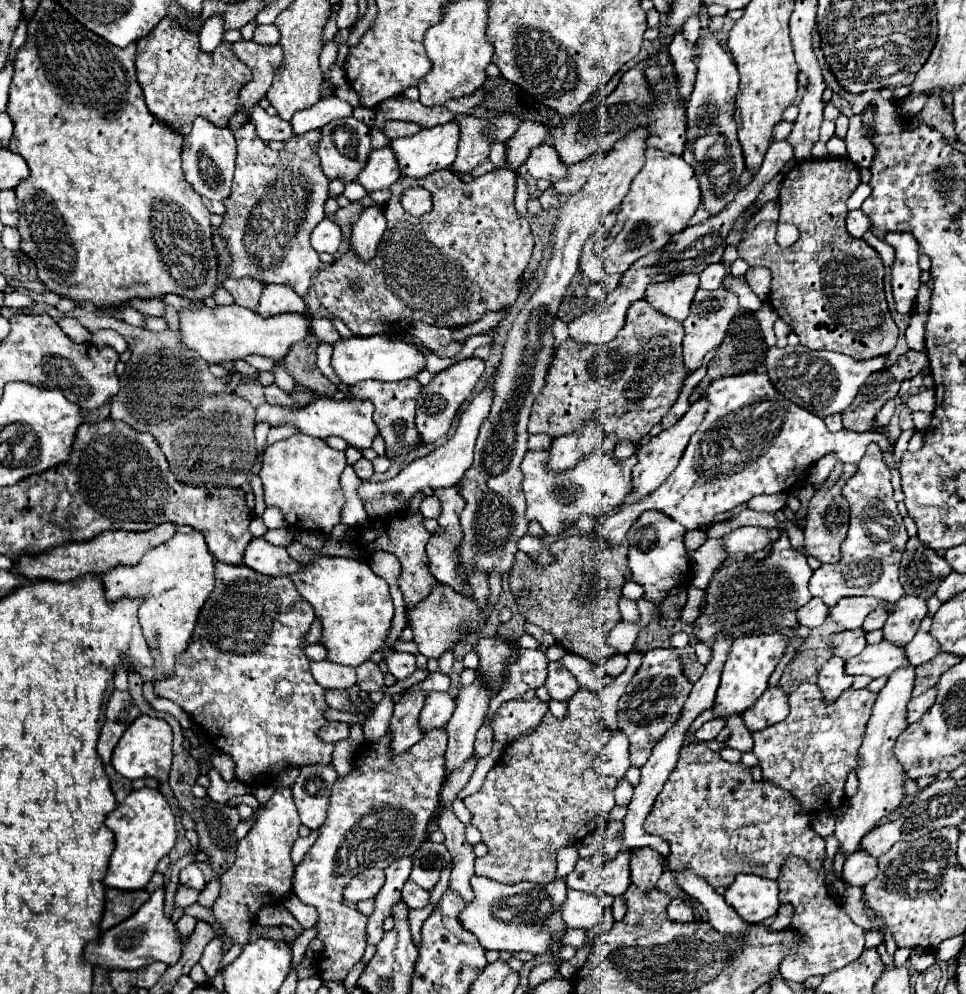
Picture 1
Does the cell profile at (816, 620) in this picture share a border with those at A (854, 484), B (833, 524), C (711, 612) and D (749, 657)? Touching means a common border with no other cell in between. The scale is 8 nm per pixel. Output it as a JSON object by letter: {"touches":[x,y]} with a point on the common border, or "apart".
{"A":{"touches":[821,600]},"B":"apart","C":{"touches":[799,609]},"D":{"touches":[804,626]}}

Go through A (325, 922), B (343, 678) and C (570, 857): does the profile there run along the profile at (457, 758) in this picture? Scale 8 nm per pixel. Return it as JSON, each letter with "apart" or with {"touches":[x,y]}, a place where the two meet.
{"A":{"touches":[445,751]},"B":"apart","C":"apart"}

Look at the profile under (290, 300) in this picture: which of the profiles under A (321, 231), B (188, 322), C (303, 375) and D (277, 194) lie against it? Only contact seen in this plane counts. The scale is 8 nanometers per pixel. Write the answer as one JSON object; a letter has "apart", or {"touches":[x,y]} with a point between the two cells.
{"A":"apart","B":{"touches":[282,314]},"C":"apart","D":{"touches":[287,286]}}

